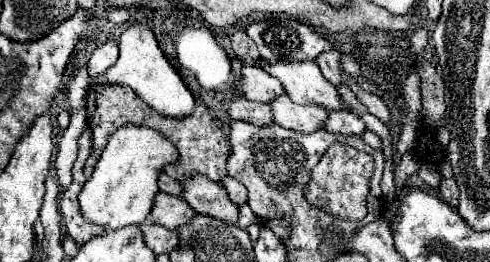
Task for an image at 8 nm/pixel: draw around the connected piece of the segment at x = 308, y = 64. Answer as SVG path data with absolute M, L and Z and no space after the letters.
M261 59L259 63L261 69L265 69L269 75L281 81L285 93L293 103L299 105L315 103L325 107L327 111L343 109L337 89L329 81L325 81L315 61L293 61L293 63L279 61L277 65L271 65Z

